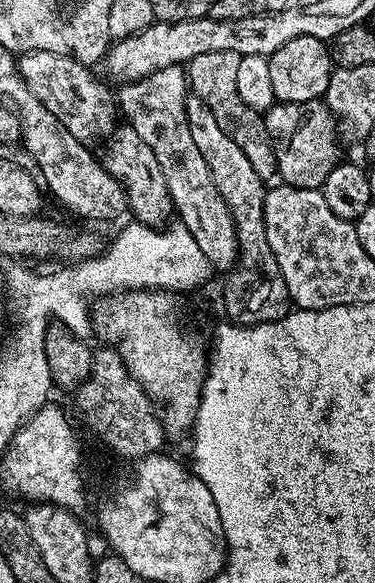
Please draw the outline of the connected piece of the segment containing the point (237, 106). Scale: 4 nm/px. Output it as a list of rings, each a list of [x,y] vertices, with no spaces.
[[[200,53],[200,57],[192,57],[188,65],[188,87],[208,109],[212,111],[212,117],[240,145],[240,150],[248,161],[252,161],[252,169],[264,181],[275,178],[278,170],[278,162],[274,156],[274,147],[270,144],[270,134],[266,131],[266,120],[259,112],[252,110],[244,101],[240,101],[240,93],[236,93],[236,65],[240,65],[242,56],[236,53]]]

